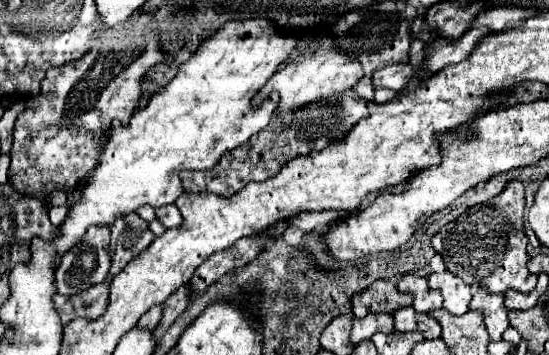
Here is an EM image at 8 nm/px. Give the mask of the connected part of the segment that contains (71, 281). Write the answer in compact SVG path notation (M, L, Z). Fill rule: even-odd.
M90 226L82 240L62 256L56 270L56 288L60 294L70 296L84 292L90 284L98 284L110 270L110 226Z

